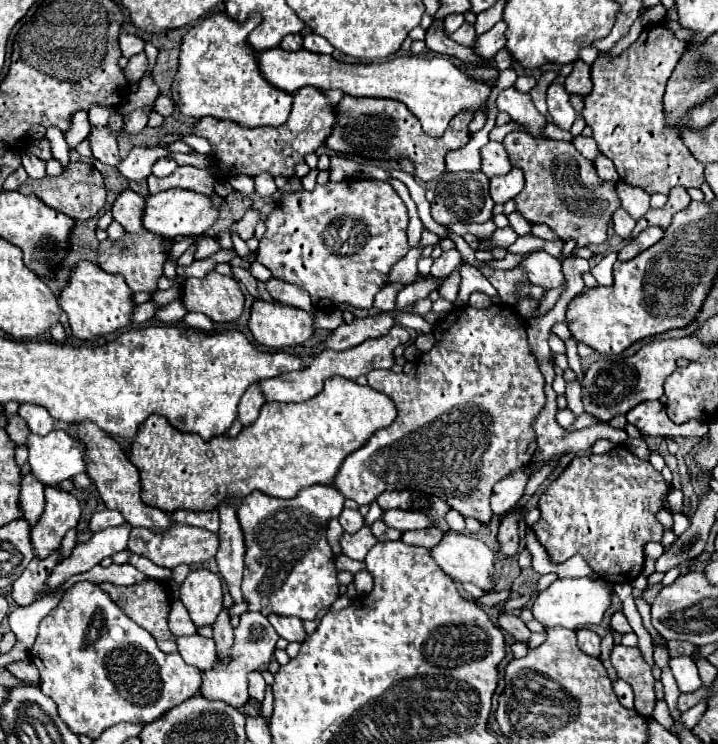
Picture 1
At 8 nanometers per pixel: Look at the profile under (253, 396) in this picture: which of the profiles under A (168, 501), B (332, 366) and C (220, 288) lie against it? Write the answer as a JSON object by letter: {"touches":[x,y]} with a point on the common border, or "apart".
{"A":{"touches":[257,418]},"B":{"touches":[261,392]},"C":"apart"}

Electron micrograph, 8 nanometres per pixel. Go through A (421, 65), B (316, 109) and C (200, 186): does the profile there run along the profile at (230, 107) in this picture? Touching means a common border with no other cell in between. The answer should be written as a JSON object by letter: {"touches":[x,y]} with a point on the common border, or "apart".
{"A":{"touches":[267,80]},"B":{"touches":[247,126]},"C":"apart"}

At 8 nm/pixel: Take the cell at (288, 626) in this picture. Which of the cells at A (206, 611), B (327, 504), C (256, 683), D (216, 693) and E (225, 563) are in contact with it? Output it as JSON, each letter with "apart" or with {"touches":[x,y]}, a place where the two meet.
{"A":"apart","B":{"touches":[286,615]},"C":"apart","D":{"touches":[272,626]},"E":"apart"}

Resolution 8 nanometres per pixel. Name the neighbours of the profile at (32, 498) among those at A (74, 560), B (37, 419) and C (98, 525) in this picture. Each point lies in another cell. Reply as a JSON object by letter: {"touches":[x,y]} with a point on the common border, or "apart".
{"A":"apart","B":"apart","C":"apart"}

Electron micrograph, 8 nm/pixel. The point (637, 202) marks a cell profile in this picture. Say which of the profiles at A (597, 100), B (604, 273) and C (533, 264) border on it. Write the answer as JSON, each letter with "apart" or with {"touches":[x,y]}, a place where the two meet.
{"A":{"touches":[635,186]},"B":"apart","C":"apart"}

